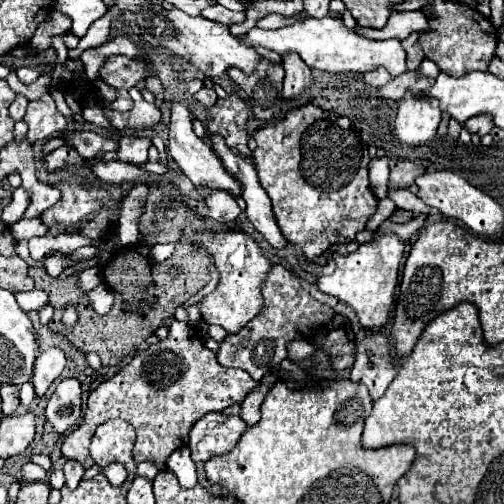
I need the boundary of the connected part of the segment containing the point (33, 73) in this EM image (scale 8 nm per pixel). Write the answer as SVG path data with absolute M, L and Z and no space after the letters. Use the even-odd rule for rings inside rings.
M21 66L21 68L17 70L17 76L19 76L19 80L21 80L23 84L31 84L31 82L35 82L35 80L41 76L41 72L35 70L35 68L29 68L29 66Z

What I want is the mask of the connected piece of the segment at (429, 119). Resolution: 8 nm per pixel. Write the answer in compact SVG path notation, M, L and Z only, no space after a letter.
M407 94L395 118L395 136L407 146L427 144L437 134L439 122L441 110L437 100L419 100L417 96Z

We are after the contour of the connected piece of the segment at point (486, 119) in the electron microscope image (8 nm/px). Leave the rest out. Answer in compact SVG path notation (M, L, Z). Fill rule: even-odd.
M481 114L481 116L473 116L473 118L467 120L463 126L465 126L465 130L467 130L469 134L485 136L485 134L491 132L491 128L493 128L493 120L491 120L491 116Z

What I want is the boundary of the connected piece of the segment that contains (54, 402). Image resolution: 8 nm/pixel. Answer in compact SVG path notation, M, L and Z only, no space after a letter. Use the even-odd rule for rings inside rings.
M75 378L63 380L53 396L47 402L45 410L47 422L55 428L55 432L65 434L79 422L81 416L81 386Z

